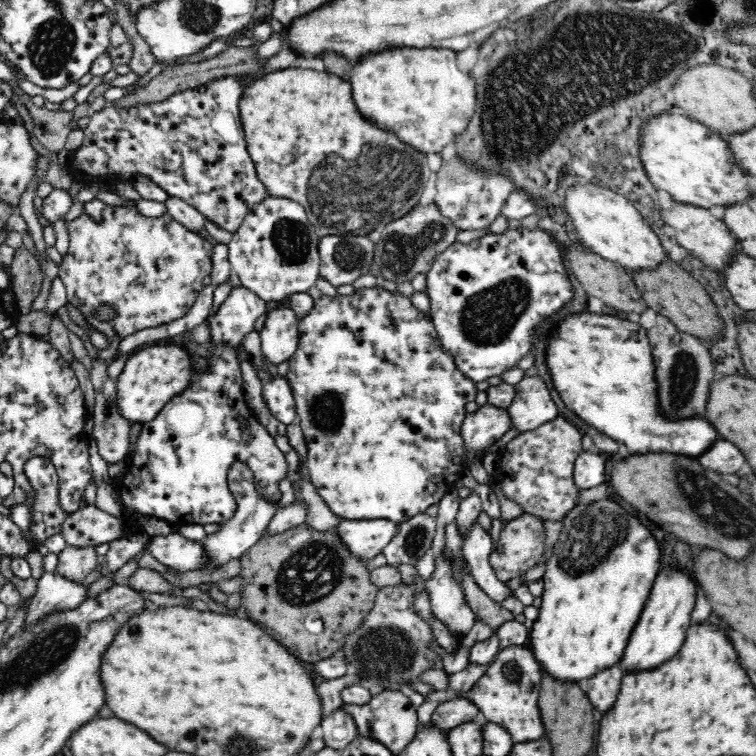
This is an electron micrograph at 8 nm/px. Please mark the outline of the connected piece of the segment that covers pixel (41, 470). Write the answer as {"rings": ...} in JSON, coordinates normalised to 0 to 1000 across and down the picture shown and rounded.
{"rings":[[[45,603],[30,618],[32,627],[40,639],[41,655],[37,665],[37,676],[40,676],[40,693],[34,696],[34,701],[28,701],[29,713],[37,718],[37,730],[48,729],[53,720],[60,720],[66,709],[81,705],[83,693],[87,687],[97,679],[87,675],[81,668],[81,646],[79,634],[75,626],[74,615],[66,604]]]}

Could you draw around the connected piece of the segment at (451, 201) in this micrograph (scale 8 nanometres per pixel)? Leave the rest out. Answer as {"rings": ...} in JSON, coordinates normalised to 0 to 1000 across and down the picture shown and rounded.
{"rings":[[[603,209],[586,216],[578,231],[579,255],[573,270],[606,306],[638,304],[643,299],[647,300],[661,284],[661,278],[672,259],[681,251],[681,247],[676,246],[676,241],[664,233],[642,235],[635,229],[627,229],[619,221],[614,221]]]}

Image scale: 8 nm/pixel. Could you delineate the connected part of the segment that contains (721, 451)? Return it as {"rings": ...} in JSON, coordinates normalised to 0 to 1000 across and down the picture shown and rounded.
{"rings":[[[962,579],[947,582],[938,595],[923,606],[929,614],[948,622],[959,632],[992,618],[989,604],[981,599],[978,589]]]}

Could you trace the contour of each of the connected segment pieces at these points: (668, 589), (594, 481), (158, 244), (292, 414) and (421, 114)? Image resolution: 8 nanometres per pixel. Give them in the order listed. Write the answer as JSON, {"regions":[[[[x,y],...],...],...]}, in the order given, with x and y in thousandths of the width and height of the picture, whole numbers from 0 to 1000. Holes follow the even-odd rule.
{"regions":[[[[878,751],[868,763],[858,792],[854,795],[847,820],[841,824],[825,857],[820,881],[828,889],[852,889],[873,884],[889,873],[907,847],[913,831],[913,810],[918,802],[918,770],[905,762],[905,755]]],[[[788,595],[770,598],[758,616],[759,646],[770,653],[802,638],[802,606]]],[[[140,270],[140,275],[132,283],[132,291],[124,291],[122,286],[110,282],[98,291],[89,292],[87,304],[93,327],[78,352],[78,364],[86,376],[91,397],[103,403],[122,431],[144,442],[146,460],[140,463],[124,460],[116,443],[94,426],[90,405],[79,406],[73,419],[90,438],[106,446],[116,468],[124,476],[148,474],[159,460],[159,452],[183,438],[217,431],[243,421],[271,380],[270,368],[278,365],[282,353],[283,317],[270,306],[249,303],[243,295],[233,291],[233,287],[222,280],[209,287],[193,287],[177,274]],[[138,410],[147,410],[149,415],[146,419],[135,419]]],[[[366,497],[348,507],[348,526],[358,546],[378,562],[394,558],[389,517],[378,497]]],[[[534,63],[526,69],[508,69],[505,74],[489,74],[466,93],[463,101],[466,130],[484,161],[503,172],[519,175],[529,188],[545,193],[558,204],[582,204],[603,180],[611,180],[624,161],[630,143],[631,108],[624,95],[614,95],[603,85],[603,67],[548,66]]]]}

